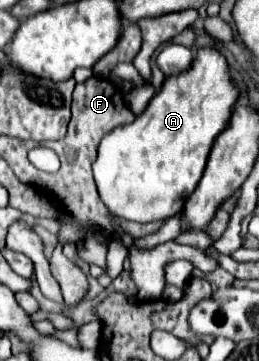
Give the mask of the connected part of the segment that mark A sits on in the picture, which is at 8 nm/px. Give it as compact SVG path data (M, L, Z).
M198 48L192 66L180 74L168 76L146 110L136 116L134 122L120 126L102 138L98 158L94 162L94 180L98 184L98 194L110 212L134 222L168 220L180 212L184 200L194 192L204 174L214 140L230 126L232 108L238 96L240 88L230 74L226 58L214 48Z

